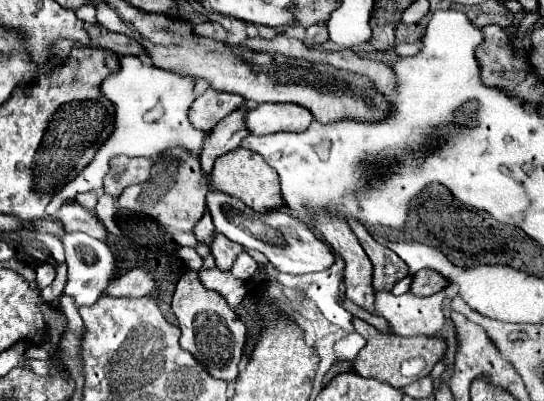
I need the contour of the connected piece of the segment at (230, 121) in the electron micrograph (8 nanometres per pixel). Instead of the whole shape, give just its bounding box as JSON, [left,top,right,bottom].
[200,108,250,176]

